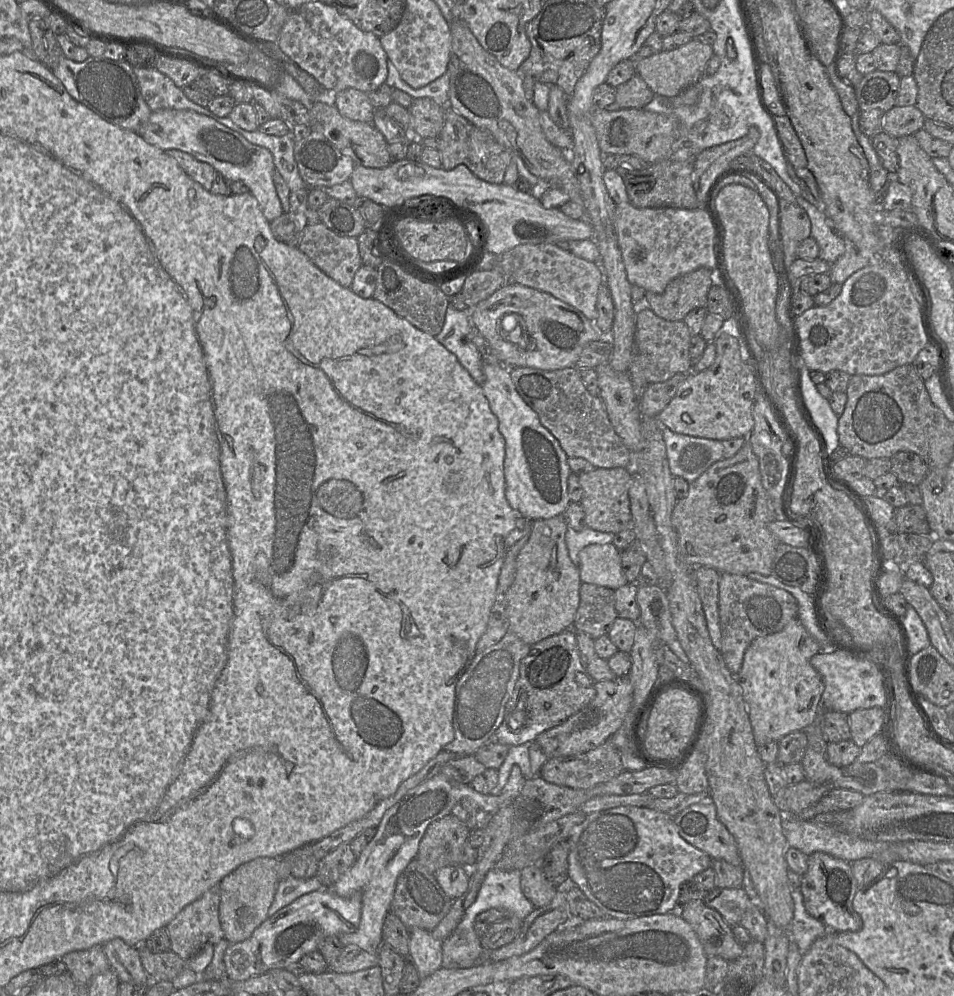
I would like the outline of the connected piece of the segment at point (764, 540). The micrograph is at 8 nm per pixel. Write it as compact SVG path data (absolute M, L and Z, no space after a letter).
M747 440L732 458L714 463L698 479L689 484L688 495L684 499L677 500L671 516L682 562L691 567L704 566L713 568L719 573L742 576L747 576L749 573L763 576L772 574L773 560L780 544L768 529L768 524L773 520L776 520L773 505L762 486L759 461Z

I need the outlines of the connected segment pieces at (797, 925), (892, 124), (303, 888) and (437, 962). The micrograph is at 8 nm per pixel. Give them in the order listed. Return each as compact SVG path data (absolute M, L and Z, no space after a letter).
M792 888L791 898L793 900L793 919L788 928L789 940L793 941L800 952L804 955L812 943L824 936L829 930L818 919L808 914L804 907L803 896L800 888Z
M895 106L885 113L883 131L893 138L914 136L924 129L925 116L914 106Z
M290 875L285 879L282 879L278 883L273 903L268 910L268 916L270 917L275 915L279 910L290 905L301 896L321 889L330 889L330 888L325 888L316 876L308 879L299 879L294 877L293 875Z
M413 928L409 932L409 962L411 962L421 980L435 973L442 964L442 941L435 938L431 931Z

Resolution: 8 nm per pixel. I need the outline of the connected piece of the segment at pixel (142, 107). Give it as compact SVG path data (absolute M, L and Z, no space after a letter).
M102 55L74 62L64 57L51 70L74 100L120 128L136 132L152 113L141 94L133 67L126 60L112 60Z

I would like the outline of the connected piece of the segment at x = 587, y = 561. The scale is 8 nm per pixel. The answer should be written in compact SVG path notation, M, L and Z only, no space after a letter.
M612 542L588 545L580 550L578 558L582 583L612 590L628 583L621 567L620 551Z

